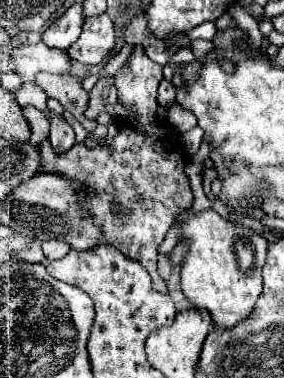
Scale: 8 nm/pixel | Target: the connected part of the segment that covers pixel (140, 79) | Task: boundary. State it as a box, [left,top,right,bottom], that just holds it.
[40,44,192,294]

